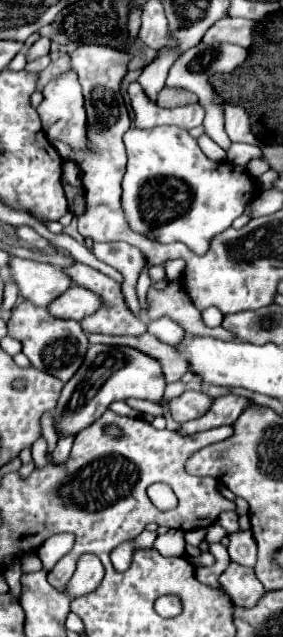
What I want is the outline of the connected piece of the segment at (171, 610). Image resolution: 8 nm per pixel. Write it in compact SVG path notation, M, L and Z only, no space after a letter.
M177 595L173 597L161 597L157 603L155 603L155 609L161 617L175 617L181 613L181 599Z

